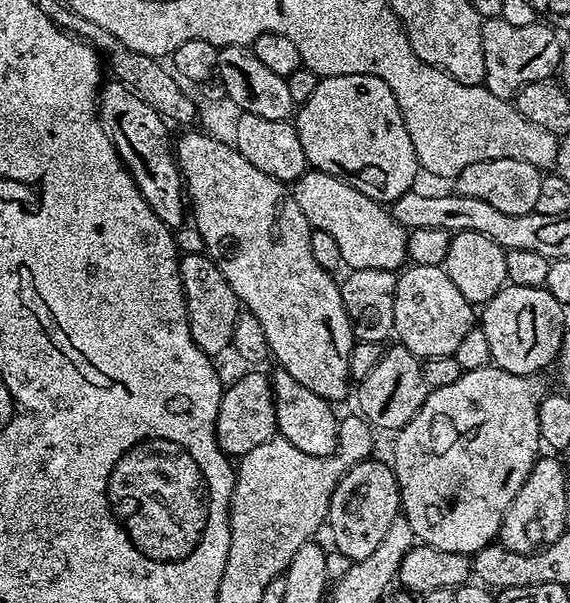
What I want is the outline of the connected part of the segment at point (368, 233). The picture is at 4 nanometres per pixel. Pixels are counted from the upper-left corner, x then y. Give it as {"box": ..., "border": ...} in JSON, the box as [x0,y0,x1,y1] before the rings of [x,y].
{"box":[292,168,408,271],"border":[[[313,168],[307,169],[292,183],[292,193],[311,227],[328,232],[328,236],[335,238],[343,263],[350,270],[380,268],[397,271],[407,261],[408,231],[390,215],[383,203],[364,196],[364,192],[356,192],[356,188],[344,180]]]}

